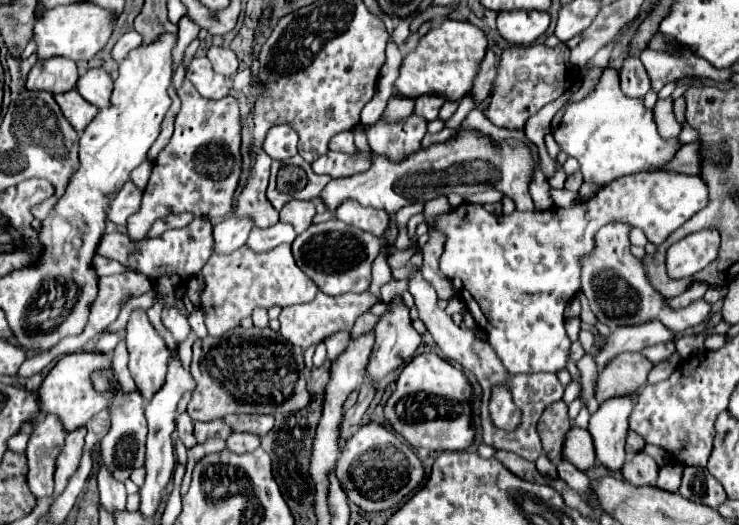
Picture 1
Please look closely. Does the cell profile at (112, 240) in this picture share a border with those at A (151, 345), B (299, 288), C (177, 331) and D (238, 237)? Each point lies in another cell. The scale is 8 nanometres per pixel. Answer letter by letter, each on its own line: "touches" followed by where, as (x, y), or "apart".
A: touches (158, 334)
B: touches (205, 262)
C: touches (165, 326)
D: touches (213, 237)

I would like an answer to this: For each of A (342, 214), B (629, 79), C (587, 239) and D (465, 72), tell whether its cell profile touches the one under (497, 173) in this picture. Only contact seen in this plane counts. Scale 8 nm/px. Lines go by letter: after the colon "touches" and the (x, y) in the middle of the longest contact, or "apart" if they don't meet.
A: touches (363, 205)
B: apart
C: touches (525, 210)
D: apart

